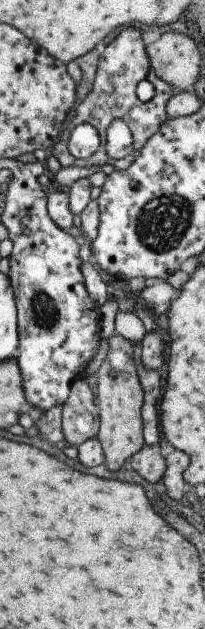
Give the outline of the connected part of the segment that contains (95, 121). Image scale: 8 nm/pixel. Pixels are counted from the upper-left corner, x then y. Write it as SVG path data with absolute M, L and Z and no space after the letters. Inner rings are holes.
M129 26L106 46L99 47L100 56L93 79L91 90L85 98L75 105L70 117L65 121L61 133L58 135L59 141L52 145L48 153L53 155L59 162L60 167L77 166L89 167L92 165L102 166L108 163L115 170L126 170L131 165L133 154L121 159L111 159L106 154L104 140L106 139L106 129L113 120L123 120L128 124L132 135L133 153L136 153L142 145L153 135L158 127L168 118L166 116L166 103L173 94L173 88L159 79L150 68L149 58L146 49L141 42L141 34L144 29L138 30L134 26ZM142 79L146 79L154 87L154 95L147 102L141 102L135 96L135 86ZM79 124L89 124L97 130L100 144L99 147L87 159L75 159L69 152L67 140L74 127Z

